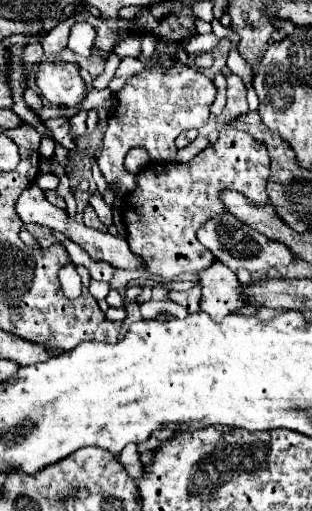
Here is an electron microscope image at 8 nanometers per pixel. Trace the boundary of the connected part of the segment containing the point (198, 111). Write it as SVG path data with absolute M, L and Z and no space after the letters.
M174 61L170 71L158 65L146 67L142 73L130 77L120 93L116 93L116 111L108 119L108 131L102 141L102 153L98 157L100 171L106 185L116 187L122 195L136 189L136 175L128 173L124 167L124 157L132 147L146 147L152 161L176 161L174 139L184 129L200 129L206 125L210 115L210 105L216 97L216 87L198 69Z

